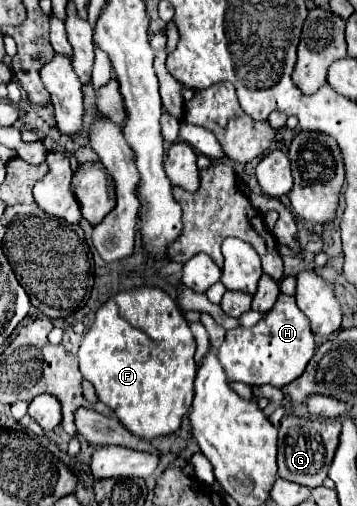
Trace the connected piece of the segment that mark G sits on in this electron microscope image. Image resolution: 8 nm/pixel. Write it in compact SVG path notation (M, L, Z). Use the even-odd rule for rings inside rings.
M295 415L283 417L279 427L279 453L277 453L279 477L309 489L319 487L327 477L329 465L339 445L339 435L341 435L341 421L319 421L319 419L313 421Z

